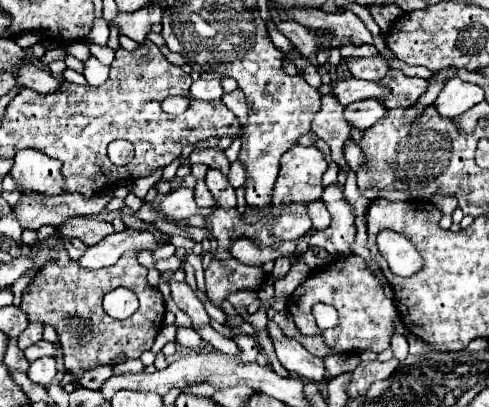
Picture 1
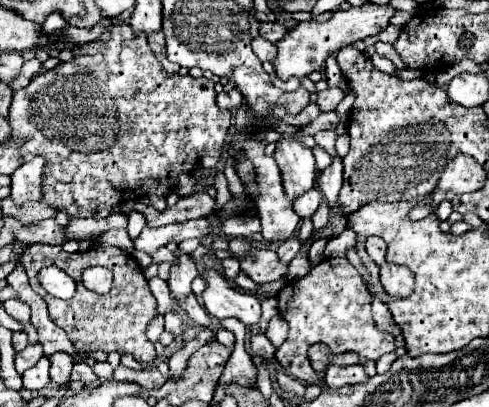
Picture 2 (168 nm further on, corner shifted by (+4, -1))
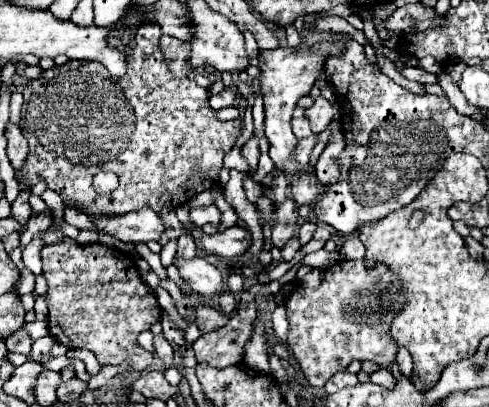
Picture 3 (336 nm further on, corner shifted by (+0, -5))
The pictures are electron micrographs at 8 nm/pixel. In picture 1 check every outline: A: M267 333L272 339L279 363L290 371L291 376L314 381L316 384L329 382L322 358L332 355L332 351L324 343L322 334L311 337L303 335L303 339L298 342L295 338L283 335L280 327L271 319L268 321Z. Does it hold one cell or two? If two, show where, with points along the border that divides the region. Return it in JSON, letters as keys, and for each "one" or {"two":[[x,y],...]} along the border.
{"A":{"two":[[297,342],[309,351],[321,358]]}}

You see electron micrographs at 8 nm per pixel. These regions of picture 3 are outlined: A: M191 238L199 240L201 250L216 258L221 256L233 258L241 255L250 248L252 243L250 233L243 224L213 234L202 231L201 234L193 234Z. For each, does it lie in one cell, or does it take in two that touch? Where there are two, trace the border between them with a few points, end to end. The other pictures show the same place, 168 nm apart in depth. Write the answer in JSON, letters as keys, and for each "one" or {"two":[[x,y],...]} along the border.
{"A":"one"}

